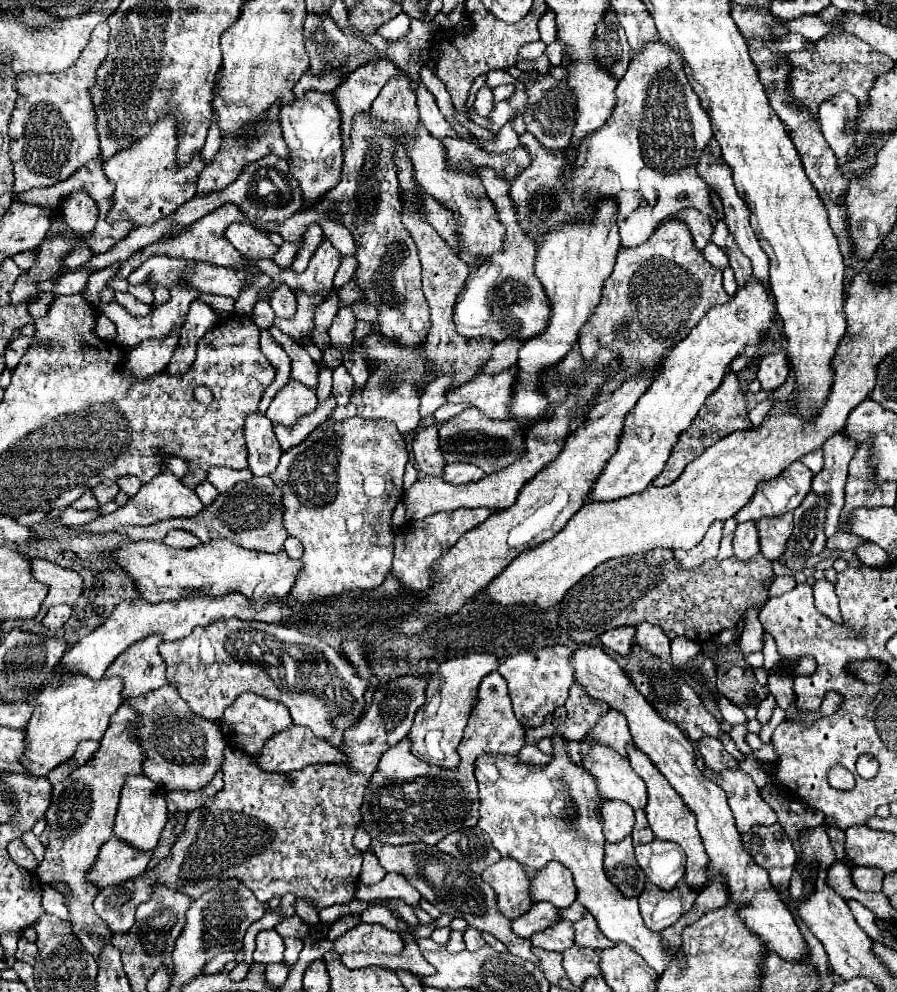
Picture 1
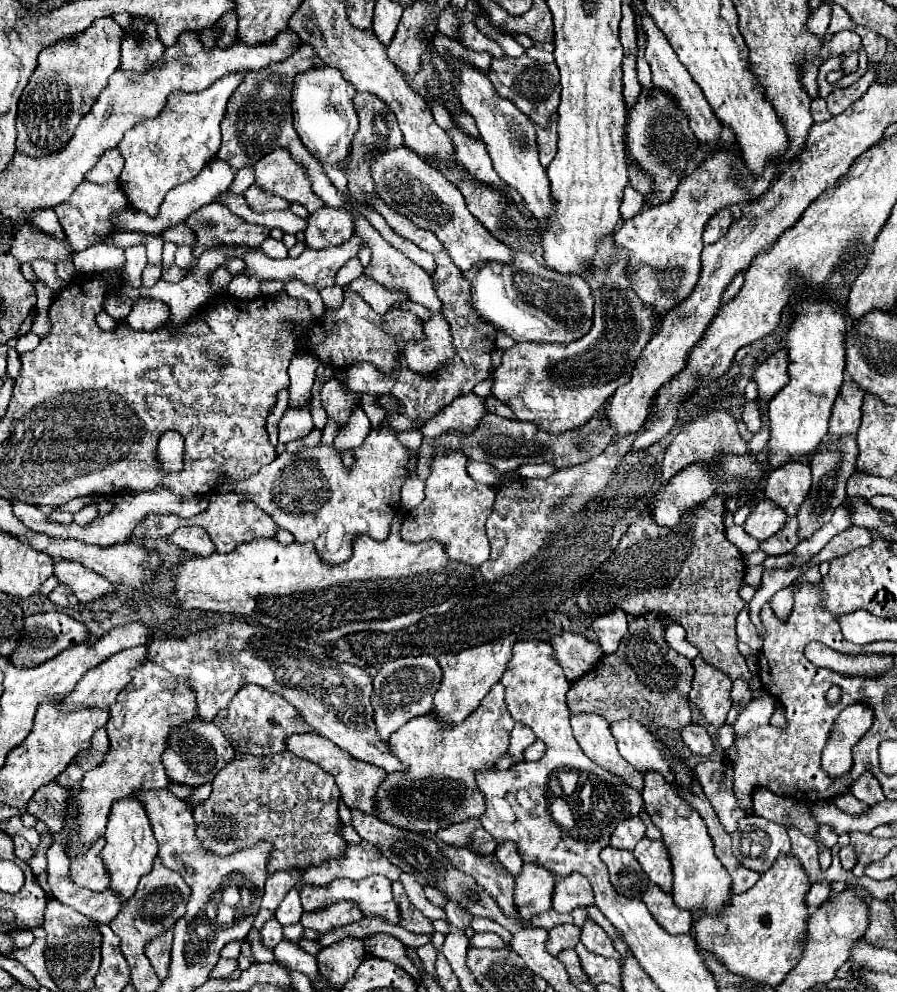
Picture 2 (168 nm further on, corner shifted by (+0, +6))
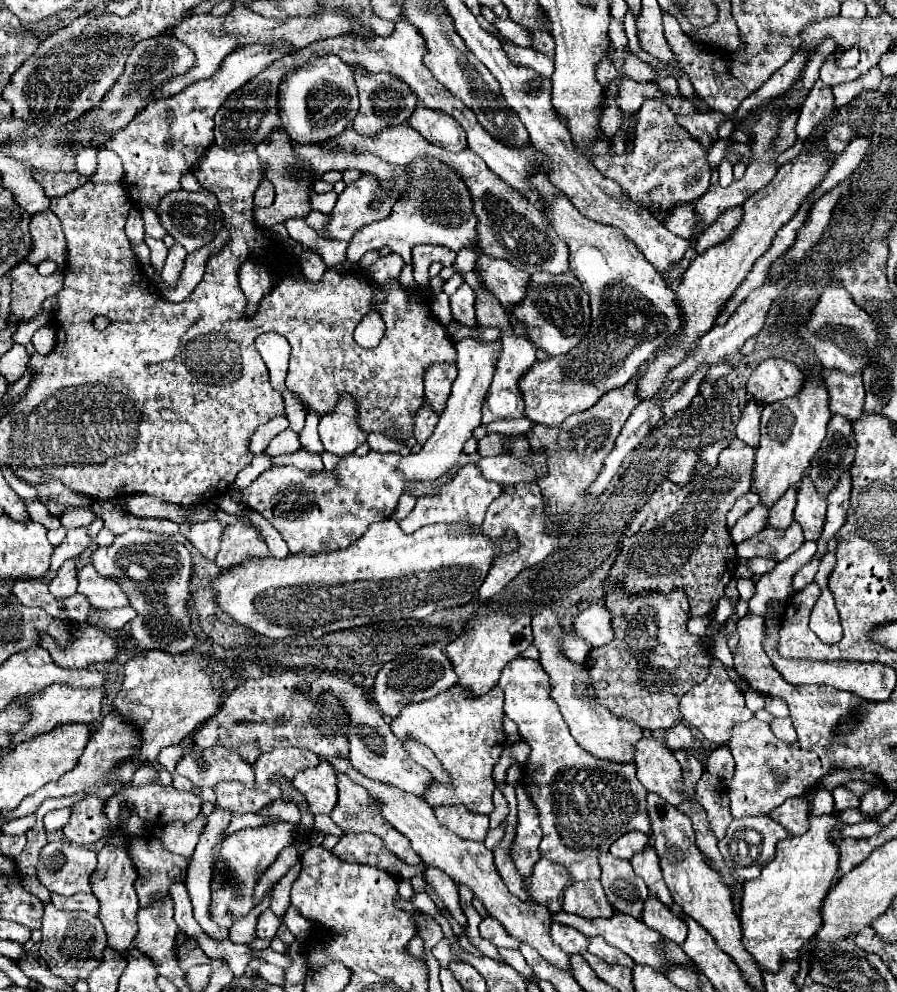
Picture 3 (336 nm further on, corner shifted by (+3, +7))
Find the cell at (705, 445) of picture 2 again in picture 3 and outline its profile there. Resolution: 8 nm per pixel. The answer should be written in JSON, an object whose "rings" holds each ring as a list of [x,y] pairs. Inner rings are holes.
{"rings":[[[682,452],[680,458],[676,460],[674,468],[670,470],[668,480],[672,480],[674,484],[686,484],[690,480],[690,470],[694,468],[698,456],[700,456],[698,452]]]}

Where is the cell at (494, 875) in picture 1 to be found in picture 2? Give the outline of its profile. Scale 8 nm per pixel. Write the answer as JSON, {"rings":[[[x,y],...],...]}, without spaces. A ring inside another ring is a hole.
{"rings":[[[523,865],[523,871],[515,875],[515,907],[517,917],[525,923],[535,913],[551,909],[555,875],[541,865]]]}

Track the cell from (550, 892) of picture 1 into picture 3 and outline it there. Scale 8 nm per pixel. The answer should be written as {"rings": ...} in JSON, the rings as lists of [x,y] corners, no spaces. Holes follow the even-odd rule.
{"rings":[[[600,880],[574,882],[572,886],[568,886],[564,890],[562,910],[582,918],[610,918],[614,914]]]}

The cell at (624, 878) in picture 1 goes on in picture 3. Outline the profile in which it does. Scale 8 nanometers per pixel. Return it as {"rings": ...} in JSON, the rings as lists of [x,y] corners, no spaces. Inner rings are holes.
{"rings":[[[610,852],[600,854],[602,866],[602,886],[608,902],[616,912],[630,914],[634,918],[642,918],[642,908],[646,898],[650,896],[648,886],[636,878],[628,860],[614,858]]]}

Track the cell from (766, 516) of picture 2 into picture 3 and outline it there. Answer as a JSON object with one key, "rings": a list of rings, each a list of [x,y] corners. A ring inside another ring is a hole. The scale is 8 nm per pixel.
{"rings":[[[798,486],[786,490],[786,494],[768,510],[770,512],[770,520],[768,526],[774,528],[786,528],[792,524],[794,520],[794,506],[796,506],[796,496],[798,496]]]}

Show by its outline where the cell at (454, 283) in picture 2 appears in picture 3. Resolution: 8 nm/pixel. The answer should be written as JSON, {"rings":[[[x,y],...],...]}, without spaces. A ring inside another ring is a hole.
{"rings":[[[424,404],[414,416],[414,438],[418,440],[418,444],[424,444],[426,438],[430,438],[436,424],[438,424],[438,414],[434,414],[434,410],[428,404]]]}

